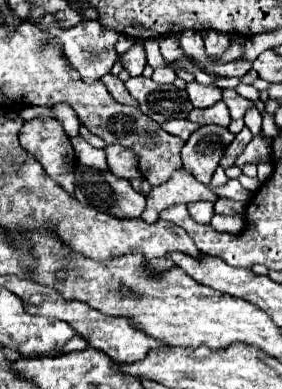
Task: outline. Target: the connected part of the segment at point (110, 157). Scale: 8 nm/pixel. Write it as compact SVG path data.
M109 145L105 153L107 153L107 163L111 173L124 179L141 177L141 171L137 167L137 155L133 155L133 151L121 145Z

